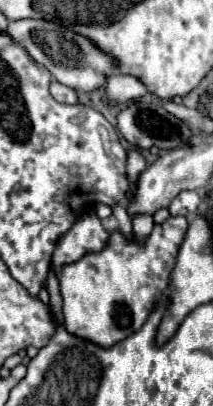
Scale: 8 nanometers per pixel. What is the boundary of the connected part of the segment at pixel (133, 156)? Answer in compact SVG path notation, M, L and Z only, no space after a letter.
M129 151L127 153L127 175L129 175L129 179L131 179L131 183L135 183L137 181L137 177L139 177L139 173L143 171L147 167L147 163L145 163L145 159L141 157L141 153L139 151Z

